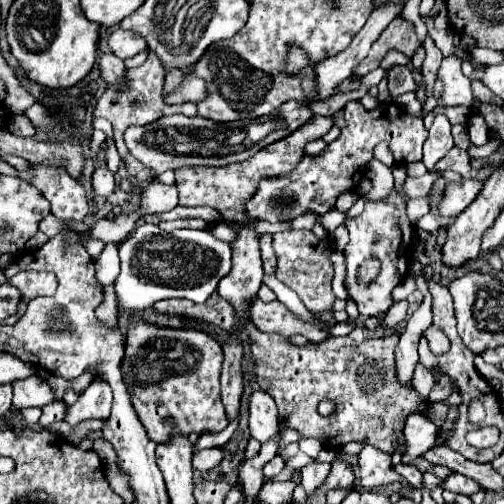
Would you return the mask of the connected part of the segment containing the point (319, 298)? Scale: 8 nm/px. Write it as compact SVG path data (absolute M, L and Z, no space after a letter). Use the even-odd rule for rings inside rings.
M294 229L294 231L274 235L274 251L278 257L276 279L280 279L284 285L296 291L302 303L312 313L332 311L336 297L331 286L334 270L330 270L332 261L328 259L328 241L316 237L312 231Z

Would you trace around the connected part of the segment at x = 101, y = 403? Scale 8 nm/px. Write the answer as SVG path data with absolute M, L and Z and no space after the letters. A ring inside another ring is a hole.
M94 379L78 397L78 401L68 407L66 421L76 425L84 419L108 419L112 405L112 389L108 381Z

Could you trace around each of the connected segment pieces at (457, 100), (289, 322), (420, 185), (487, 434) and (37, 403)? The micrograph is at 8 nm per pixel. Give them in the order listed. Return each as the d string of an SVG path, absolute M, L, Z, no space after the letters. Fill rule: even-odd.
M448 55L444 57L440 69L438 69L438 78L443 82L443 91L441 93L444 107L450 105L472 105L472 87L470 79L462 73L462 59L458 55Z
M254 297L248 307L248 319L264 333L278 333L282 337L292 337L300 333L310 341L324 341L328 337L322 327L314 327L296 319L280 301L264 303L262 299Z
M424 175L424 177L408 177L406 179L406 183L404 183L404 191L412 197L412 199L416 199L416 197L426 197L428 195L428 191L430 191L430 187L432 187L432 175Z
M495 426L482 427L466 435L468 444L478 449L492 447L498 443L498 439L500 439L500 431Z
M26 377L16 383L14 387L14 399L12 405L16 409L26 409L26 407L44 407L50 401L54 401L54 393L46 381L40 381L38 377Z

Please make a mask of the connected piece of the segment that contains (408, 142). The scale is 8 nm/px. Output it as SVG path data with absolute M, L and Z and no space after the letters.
M348 101L344 107L346 127L342 135L326 145L326 149L316 155L304 155L298 163L296 171L288 173L280 179L264 179L256 191L256 195L248 201L246 211L252 219L276 223L276 221L292 221L300 213L312 209L318 215L334 209L336 197L342 191L354 189L356 181L362 181L366 167L374 159L374 147L380 141L386 141L396 163L410 163L422 159L422 145L428 137L424 123L416 115L408 115L396 103L380 103L378 109L366 111L360 101Z

